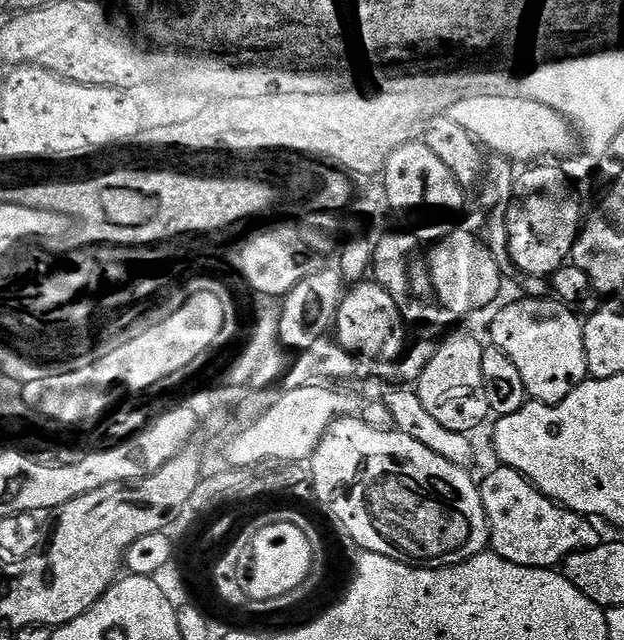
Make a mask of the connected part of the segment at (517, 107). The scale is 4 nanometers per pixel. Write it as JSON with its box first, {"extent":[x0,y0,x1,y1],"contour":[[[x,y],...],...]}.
{"extent":[447,92,579,164],"contour":[[[513,92],[467,96],[449,105],[447,113],[451,120],[458,122],[462,128],[467,128],[467,132],[471,132],[474,140],[486,151],[493,150],[489,152],[508,158],[514,164],[533,164],[538,160],[549,159],[565,160],[579,146],[573,127],[562,114],[555,112],[555,108],[547,108],[547,104],[522,98]]]}

